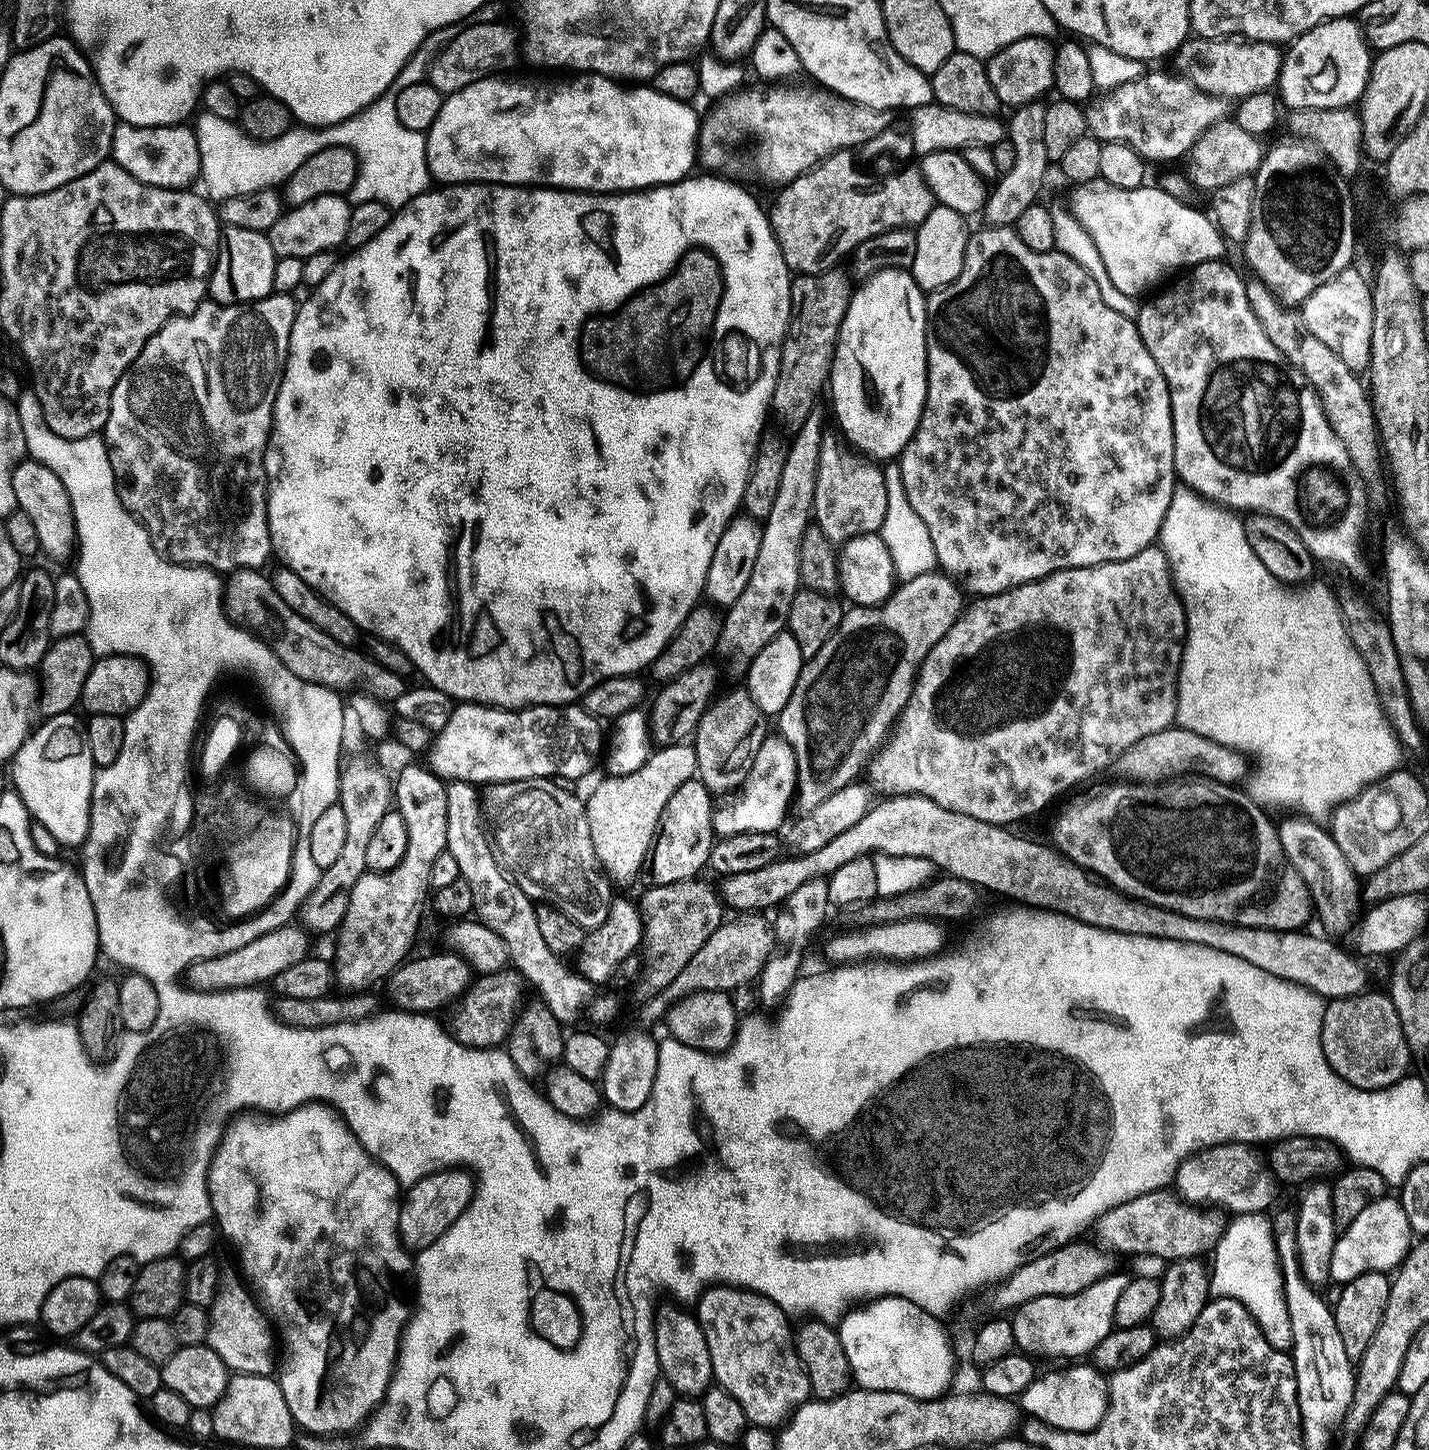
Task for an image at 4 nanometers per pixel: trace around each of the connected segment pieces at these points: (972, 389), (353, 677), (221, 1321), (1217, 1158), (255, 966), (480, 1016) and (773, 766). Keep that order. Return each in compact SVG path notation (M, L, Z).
M991 226L981 227L981 232L973 231L968 237L966 246L966 258L958 278L950 282L945 288L938 288L927 297L926 307L928 309L928 325L926 326L926 338L928 339L928 389L924 399L924 409L920 415L918 426L910 438L910 442L898 457L898 467L902 486L906 490L906 498L910 506L914 506L914 514L922 518L926 530L930 530L930 542L934 542L934 554L937 565L942 569L945 576L951 576L965 593L973 592L973 597L997 596L1000 592L1009 592L1020 584L1029 584L1031 580L1040 580L1052 572L1060 572L1063 568L1089 568L1095 564L1106 562L1118 562L1138 554L1144 548L1153 547L1157 543L1160 527L1166 518L1166 510L1172 501L1174 483L1178 476L1178 457L1176 454L1176 443L1174 442L1174 430L1172 429L1172 407L1170 406L1170 390L1162 370L1158 370L1158 362L1154 362L1151 347L1141 338L1140 331L1136 329L1136 321L1132 316L1123 316L1106 306L1102 293L1094 278L1074 258L1058 251L1035 252L1018 238L1015 227L994 228Z
M238 568L227 573L222 584L222 607L224 613L228 615L228 619L237 628L247 629L253 636L263 640L269 650L276 655L278 662L282 662L282 666L286 666L286 670L290 670L290 674L311 684L326 686L333 690L356 688L352 690L359 690L381 702L394 702L404 693L406 690L405 677L390 674L390 670L378 666L378 662L374 662L371 656L365 654L361 649L360 653L359 647L339 644L337 640L330 638L330 634L322 634L322 630L318 630L318 626L306 622L306 618L302 618L302 614L294 614L294 610L290 610L290 606L286 606L286 602L282 602L282 598L278 598L271 579L267 575L263 576L264 574L263 571L255 568Z
M221 1267L219 1269L216 1278L216 1293L212 1299L212 1305L207 1309L208 1338L206 1343L214 1350L214 1354L218 1354L218 1358L222 1358L222 1362L233 1373L245 1372L255 1376L272 1376L278 1364L277 1353L276 1356L272 1353L273 1321L262 1307L261 1301L250 1291L241 1273L235 1267L233 1268Z
M1229 1142L1216 1144L1213 1148L1205 1148L1203 1152L1197 1152L1195 1156L1185 1160L1180 1171L1176 1173L1174 1181L1175 1191L1189 1203L1208 1203L1212 1206L1221 1206L1232 1214L1246 1212L1267 1213L1269 1211L1268 1207L1276 1200L1278 1181L1275 1171L1270 1167L1269 1161L1265 1157L1263 1160L1255 1152L1256 1150L1255 1147L1246 1144Z
M284 924L281 928L272 928L269 932L261 931L254 942L221 956L208 956L205 960L194 960L186 970L187 987L194 992L230 992L233 988L255 988L267 985L282 970L302 962L309 955L308 940L305 931L299 927Z
M515 970L477 975L460 995L460 999L447 1009L448 1017L443 1017L442 1023L448 1035L458 1043L466 1045L467 1048L500 1048L507 1041L508 1034L512 1031L512 1022L518 1014L516 1002L520 998L520 983L522 983L522 977Z
M781 734L768 735L754 758L754 766L742 788L744 809L741 812L717 811L714 816L715 831L729 836L735 832L775 833L776 828L783 829L788 807L791 809L794 804L797 781L796 755L790 742Z

